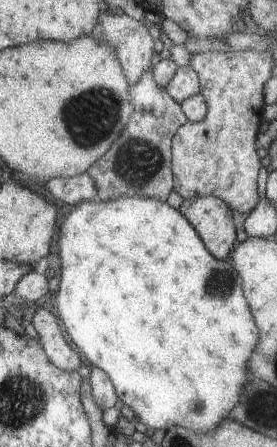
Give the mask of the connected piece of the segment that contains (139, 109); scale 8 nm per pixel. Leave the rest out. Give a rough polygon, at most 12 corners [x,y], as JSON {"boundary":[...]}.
{"boundary":[[145,70],[129,122],[87,170],[103,202],[165,202],[180,103]]}

